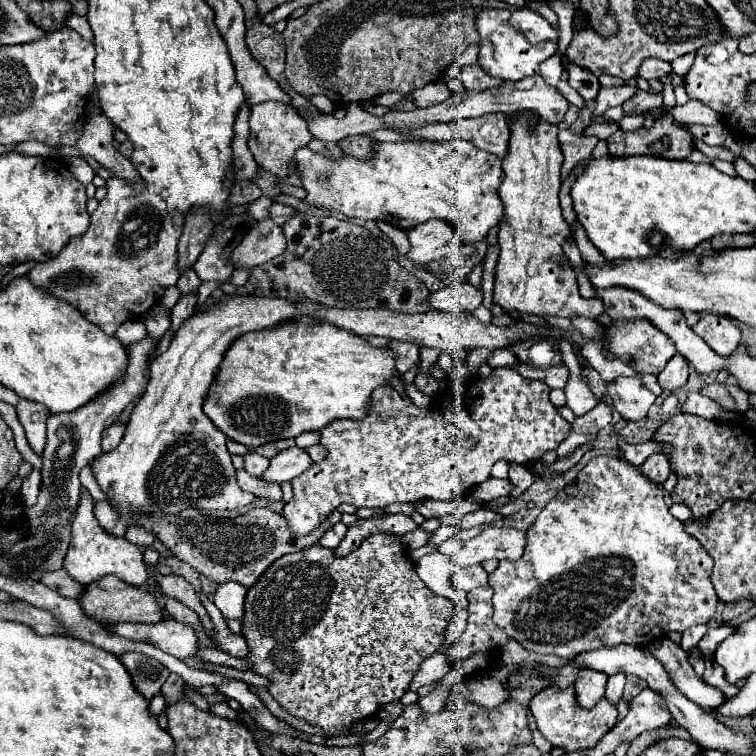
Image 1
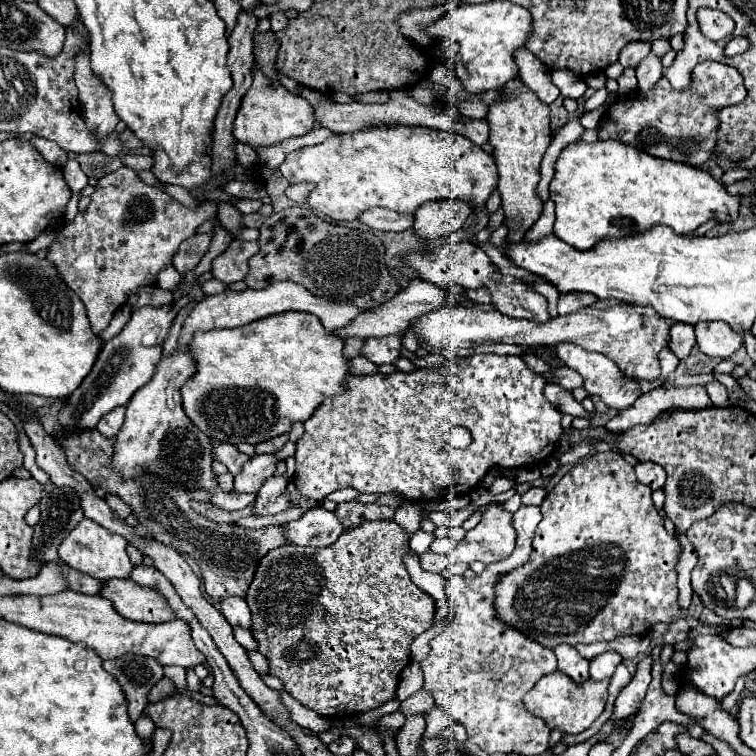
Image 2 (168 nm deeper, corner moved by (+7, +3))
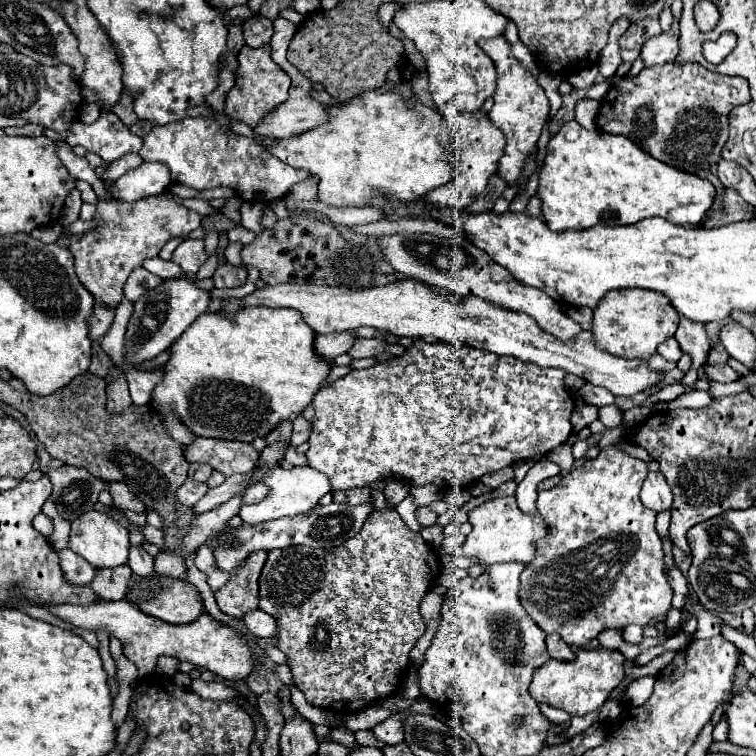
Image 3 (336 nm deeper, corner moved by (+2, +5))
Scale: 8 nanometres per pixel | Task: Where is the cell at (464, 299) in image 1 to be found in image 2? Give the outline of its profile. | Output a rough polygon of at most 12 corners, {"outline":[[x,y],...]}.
{"outline":[[422,279],[334,331],[340,339],[402,335],[442,307],[446,291]]}

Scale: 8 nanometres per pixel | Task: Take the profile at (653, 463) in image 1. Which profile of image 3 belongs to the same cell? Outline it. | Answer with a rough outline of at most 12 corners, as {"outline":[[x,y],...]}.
{"outline":[[661,471],[647,473],[641,501],[653,511],[671,507],[673,495]]}

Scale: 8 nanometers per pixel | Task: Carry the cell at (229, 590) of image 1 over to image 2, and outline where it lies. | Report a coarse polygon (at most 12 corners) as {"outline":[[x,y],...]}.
{"outline":[[242,597],[222,599],[232,627],[250,629],[252,615]]}

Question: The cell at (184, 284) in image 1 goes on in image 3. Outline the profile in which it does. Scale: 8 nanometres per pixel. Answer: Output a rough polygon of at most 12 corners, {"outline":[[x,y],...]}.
{"outline":[[185,239],[173,261],[195,275],[207,261],[201,239]]}

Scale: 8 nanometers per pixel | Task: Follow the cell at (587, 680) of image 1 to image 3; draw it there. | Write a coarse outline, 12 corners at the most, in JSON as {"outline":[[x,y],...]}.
{"outline":[[547,635],[547,651],[557,661],[573,661],[575,651],[559,635]]}

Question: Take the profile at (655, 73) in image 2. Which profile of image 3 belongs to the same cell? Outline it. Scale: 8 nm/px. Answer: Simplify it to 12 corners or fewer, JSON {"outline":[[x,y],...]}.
{"outline":[[661,31],[641,49],[645,67],[671,63],[677,35]]}

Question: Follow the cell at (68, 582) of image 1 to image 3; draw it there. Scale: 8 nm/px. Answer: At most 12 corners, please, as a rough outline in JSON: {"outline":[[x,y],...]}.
{"outline":[[127,565],[99,569],[89,587],[99,599],[125,599],[133,573]]}

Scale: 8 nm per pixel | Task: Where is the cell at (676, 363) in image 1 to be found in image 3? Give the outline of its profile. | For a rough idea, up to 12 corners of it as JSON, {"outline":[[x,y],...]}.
{"outline":[[671,337],[663,341],[657,353],[667,361],[681,359],[681,347]]}

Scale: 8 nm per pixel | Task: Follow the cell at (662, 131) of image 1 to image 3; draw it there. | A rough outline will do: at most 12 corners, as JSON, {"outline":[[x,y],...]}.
{"outline":[[697,63],[611,85],[597,127],[701,175],[743,77]]}

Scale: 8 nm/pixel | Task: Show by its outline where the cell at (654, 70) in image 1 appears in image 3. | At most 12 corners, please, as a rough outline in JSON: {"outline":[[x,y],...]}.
{"outline":[[639,21],[619,39],[621,57],[635,63],[647,39],[659,35],[659,21]]}

